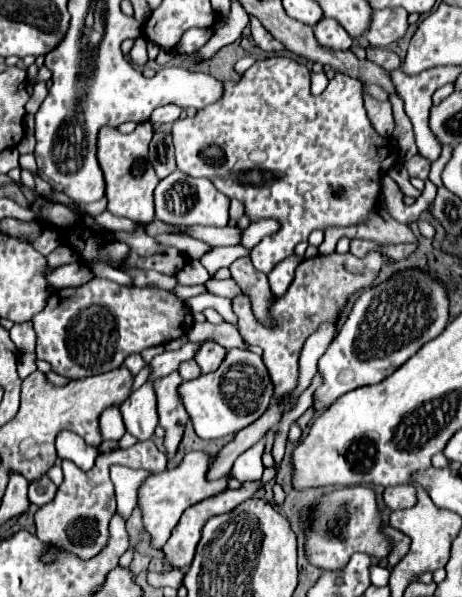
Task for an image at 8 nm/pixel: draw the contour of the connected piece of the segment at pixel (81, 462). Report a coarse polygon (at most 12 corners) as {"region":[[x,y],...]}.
{"region":[[72,432],[56,436],[56,452],[80,470],[90,470],[98,456]]}

